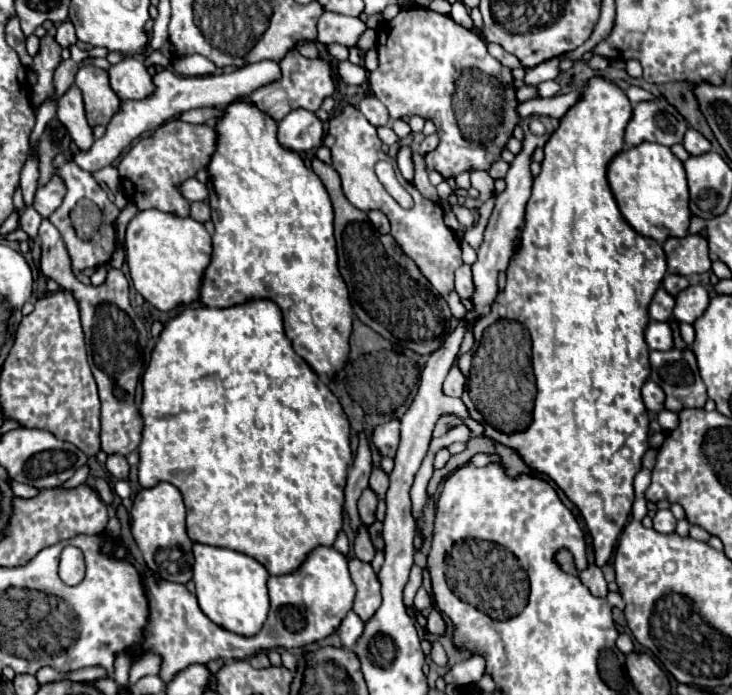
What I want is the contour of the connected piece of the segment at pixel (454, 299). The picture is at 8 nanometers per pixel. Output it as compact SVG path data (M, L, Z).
M455 291L447 297L447 305L449 305L452 315L458 320L465 319L465 317L467 317L467 309L463 307L463 303L461 303L461 299L457 297L457 293L455 293Z

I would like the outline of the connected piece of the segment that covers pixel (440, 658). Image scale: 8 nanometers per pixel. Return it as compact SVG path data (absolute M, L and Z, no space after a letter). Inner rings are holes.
M433 641L433 649L431 649L431 661L433 661L435 665L439 665L439 667L445 667L445 665L449 663L447 653L443 651L443 647L441 647L441 643L439 643L439 641Z

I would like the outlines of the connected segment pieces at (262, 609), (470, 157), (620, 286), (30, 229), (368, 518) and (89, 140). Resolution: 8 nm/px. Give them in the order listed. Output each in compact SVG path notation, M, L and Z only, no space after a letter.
M193 545L195 565L193 565L193 581L195 595L199 599L201 611L219 627L243 635L253 637L265 623L269 613L269 595L267 595L267 569L255 561L253 557L211 545Z
M423 7L401 9L397 17L381 25L377 33L377 53L379 67L369 75L369 87L373 95L385 103L389 115L441 115L441 143L425 155L427 169L449 179L463 171L489 171L489 167L501 159L507 139L513 135L513 129L521 125L517 113L519 103L515 99L511 69L489 55L483 39L471 29L457 25L449 15Z
M595 77L595 79L589 81L587 89L583 91L581 101L573 109L569 109L569 113L561 119L559 129L545 143L545 159L541 163L541 173L539 173L539 177L533 179L533 191L531 191L531 197L527 201L527 207L525 207L525 225L523 225L523 233L521 233L521 243L519 243L519 249L513 253L509 269L507 269L507 285L505 285L503 293L501 291L497 293L497 297L495 297L495 301L491 305L491 311L487 315L479 315L477 321L475 321L475 335L481 335L489 327L489 323L493 323L493 321L497 321L501 317L511 317L511 319L523 323L527 327L527 331L531 333L533 371L535 371L535 379L537 379L537 399L535 399L531 425L523 433L505 435L505 433L493 429L491 425L487 425L483 421L483 417L475 409L475 403L471 401L467 389L461 397L465 407L469 409L469 415L483 425L483 435L485 437L489 437L489 439L493 439L493 441L497 441L497 443L501 443L505 447L511 447L525 461L525 465L531 471L547 475L551 481L557 483L557 487L567 495L567 499L577 505L580 516L585 519L586 527L589 529L591 537L593 537L593 549L595 549L597 567L603 567L611 559L613 547L615 547L625 523L631 517L631 505L633 505L633 499L635 499L633 477L641 469L641 459L643 459L645 451L649 449L649 415L647 415L647 409L645 409L643 399L641 399L641 387L643 387L643 383L647 381L647 377L651 373L651 369L649 369L649 347L645 343L645 327L649 325L649 301L653 299L653 293L657 291L657 287L661 285L661 281L663 281L663 277L667 273L667 261L665 261L663 247L655 239L639 235L625 221L625 217L621 215L621 211L617 207L617 201L615 201L615 197L611 193L611 187L607 183L607 165L609 165L611 157L623 149L623 133L625 133L625 125L629 123L629 117L631 117L631 103L617 85L613 85L613 83L609 83L609 81L601 79L601 77Z
M25 209L25 211L21 213L21 229L27 231L33 239L37 237L39 223L41 223L41 215L39 215L35 209Z
M365 489L363 495L359 497L359 517L363 525L371 525L375 521L375 509L377 509L379 497L375 495L373 489Z
M73 85L61 99L59 99L59 109L57 109L59 121L67 127L69 135L73 137L75 145L81 151L87 151L93 145L93 129L89 127L85 119L85 107L83 107L83 97L81 91Z

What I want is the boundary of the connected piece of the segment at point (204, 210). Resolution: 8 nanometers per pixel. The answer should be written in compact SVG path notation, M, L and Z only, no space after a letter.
M199 201L199 203L191 203L191 217L199 223L205 223L211 219L211 209L207 201Z

